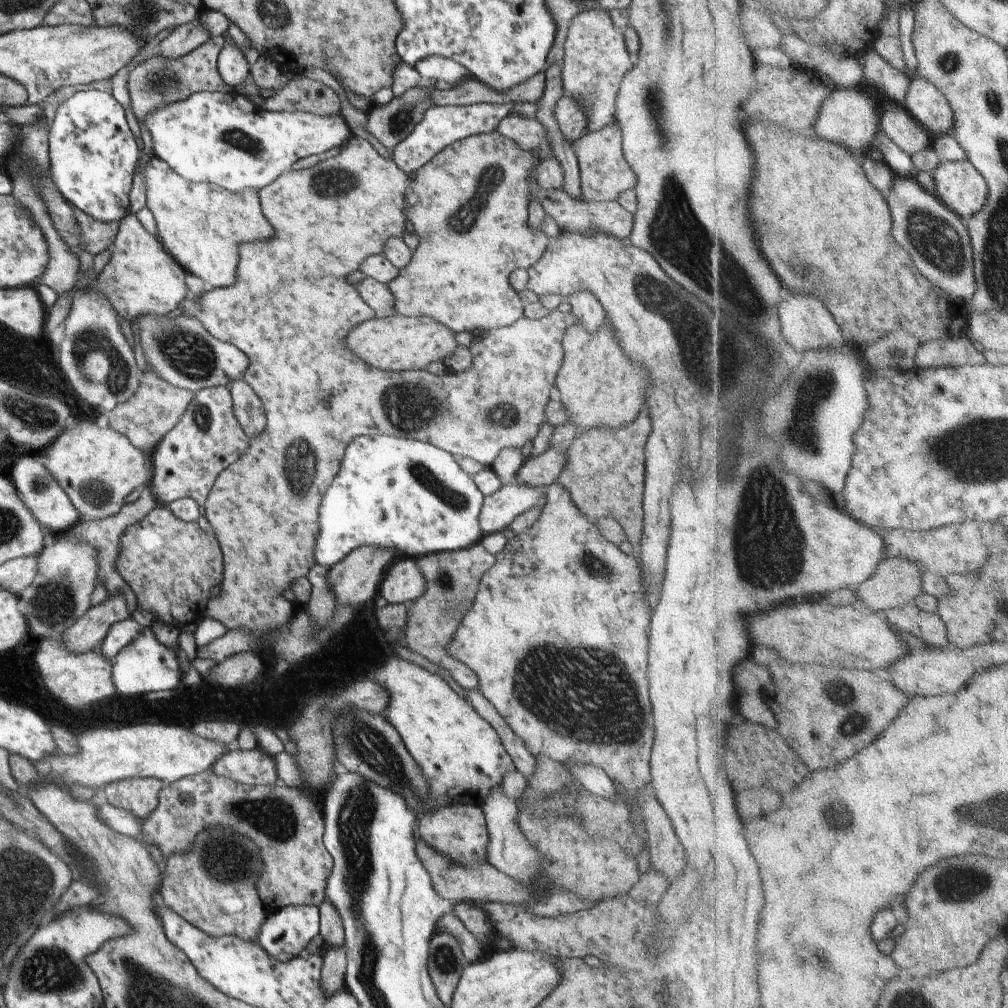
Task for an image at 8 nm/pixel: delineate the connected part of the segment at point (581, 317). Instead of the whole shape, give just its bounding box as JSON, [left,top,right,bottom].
[566,290,606,334]

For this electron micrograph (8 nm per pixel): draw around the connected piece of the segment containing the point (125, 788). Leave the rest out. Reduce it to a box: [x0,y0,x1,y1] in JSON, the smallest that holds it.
[105,778,164,819]

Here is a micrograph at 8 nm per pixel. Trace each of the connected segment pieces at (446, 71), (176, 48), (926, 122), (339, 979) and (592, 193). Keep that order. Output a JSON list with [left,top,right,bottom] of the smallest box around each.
[[414,56,471,87],[160,14,212,58],[905,74,956,137],[320,944,347,998],[574,124,636,202]]

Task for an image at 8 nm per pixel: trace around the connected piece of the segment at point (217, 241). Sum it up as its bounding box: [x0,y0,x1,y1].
[143,155,274,288]

